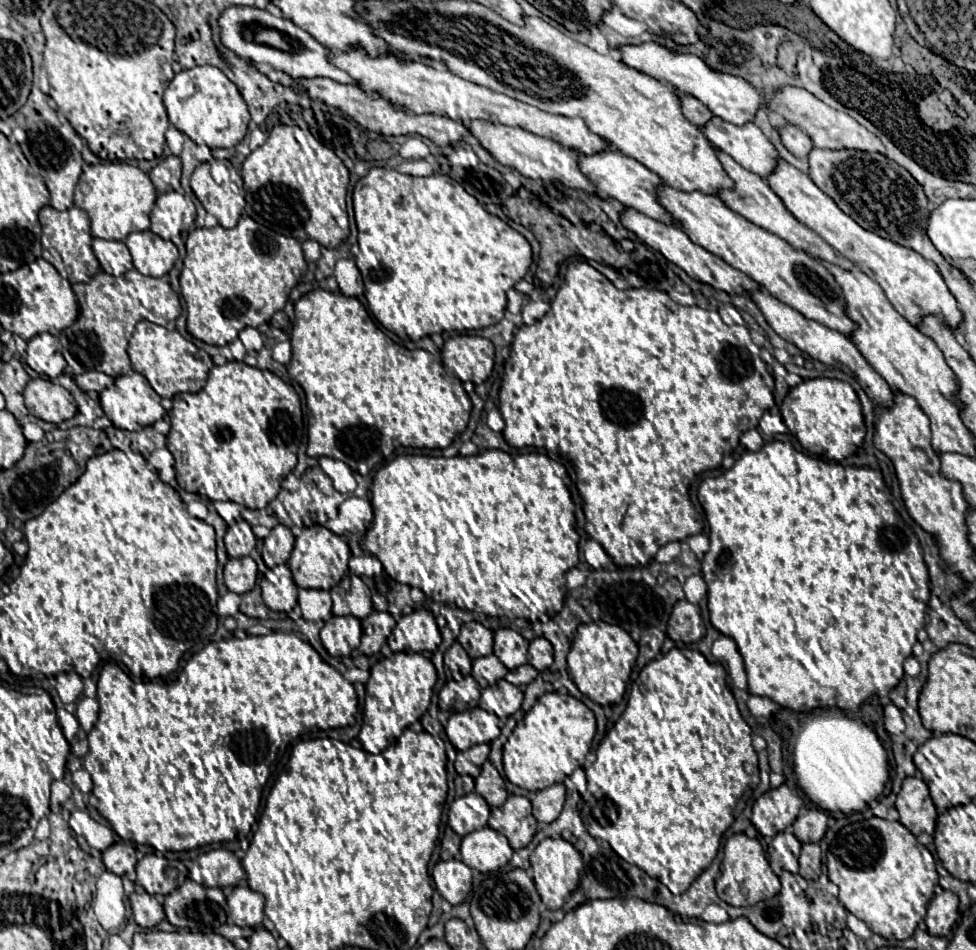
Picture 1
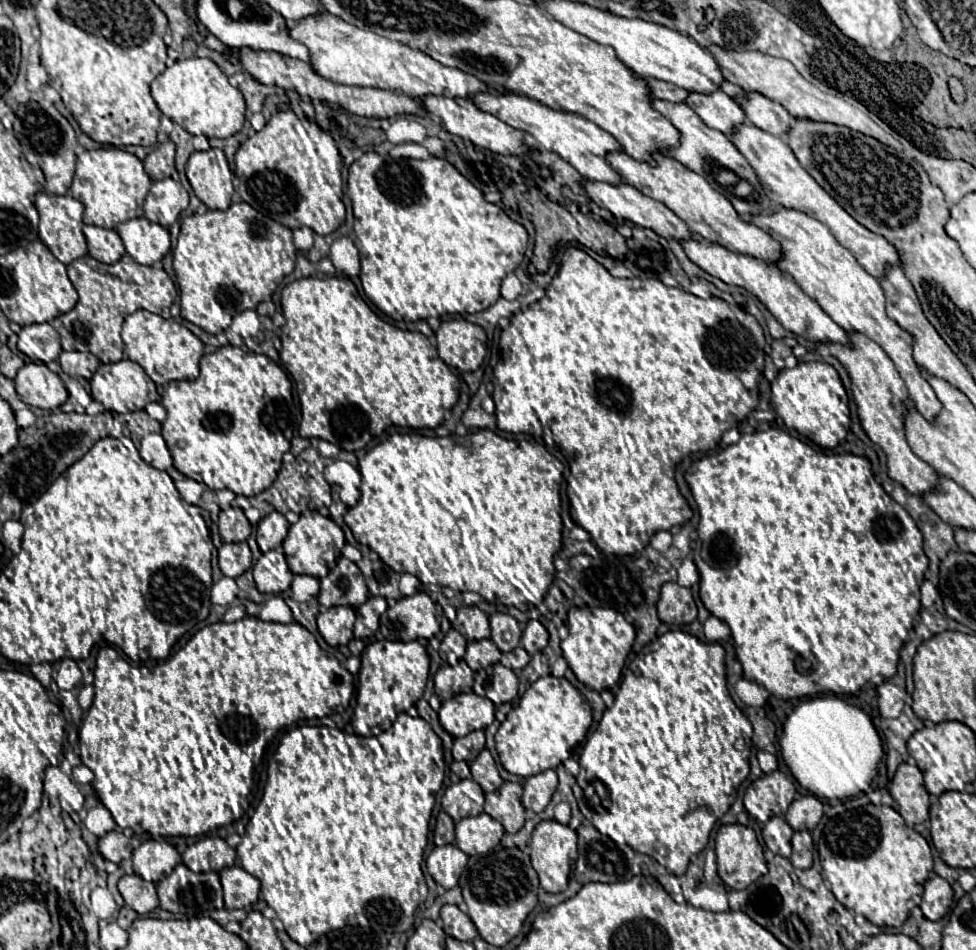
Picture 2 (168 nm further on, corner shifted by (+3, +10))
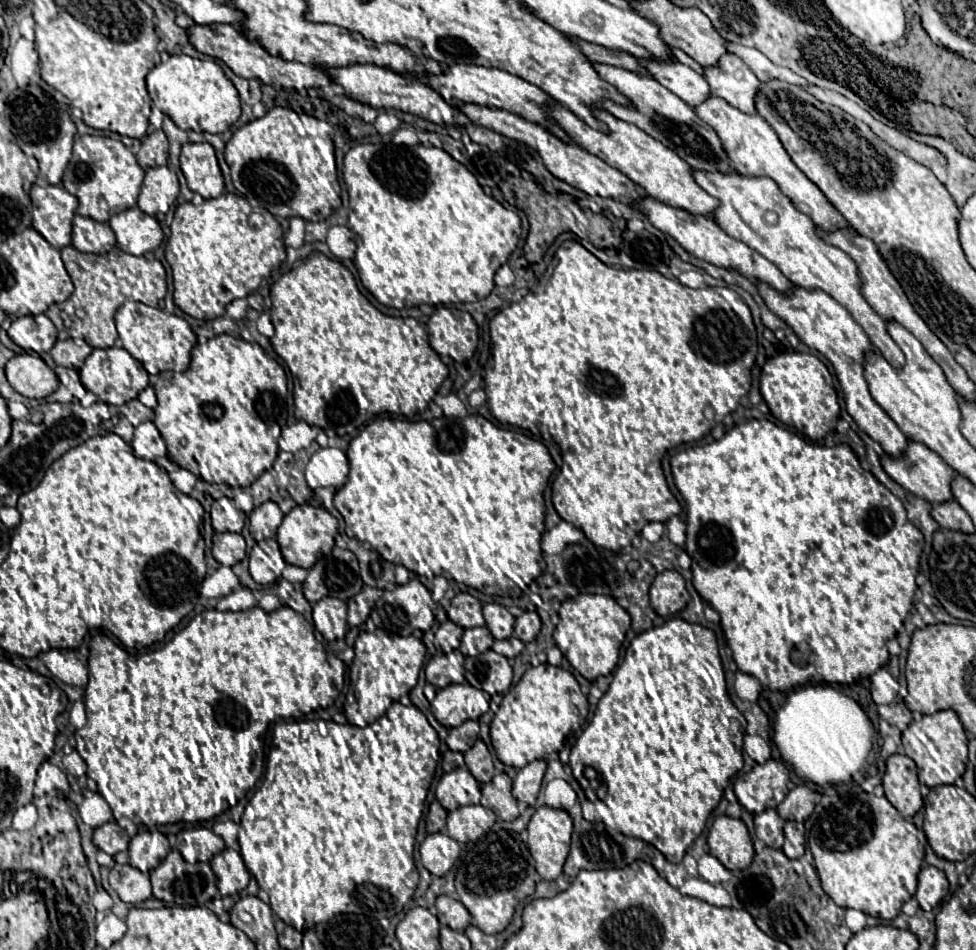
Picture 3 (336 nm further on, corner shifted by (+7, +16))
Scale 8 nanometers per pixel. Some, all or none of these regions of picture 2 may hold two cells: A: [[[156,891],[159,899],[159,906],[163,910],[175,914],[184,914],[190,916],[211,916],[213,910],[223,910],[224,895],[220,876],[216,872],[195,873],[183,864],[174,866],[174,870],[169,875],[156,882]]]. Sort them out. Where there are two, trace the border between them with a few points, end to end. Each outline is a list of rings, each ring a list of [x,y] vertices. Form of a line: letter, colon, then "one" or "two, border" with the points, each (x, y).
A: one

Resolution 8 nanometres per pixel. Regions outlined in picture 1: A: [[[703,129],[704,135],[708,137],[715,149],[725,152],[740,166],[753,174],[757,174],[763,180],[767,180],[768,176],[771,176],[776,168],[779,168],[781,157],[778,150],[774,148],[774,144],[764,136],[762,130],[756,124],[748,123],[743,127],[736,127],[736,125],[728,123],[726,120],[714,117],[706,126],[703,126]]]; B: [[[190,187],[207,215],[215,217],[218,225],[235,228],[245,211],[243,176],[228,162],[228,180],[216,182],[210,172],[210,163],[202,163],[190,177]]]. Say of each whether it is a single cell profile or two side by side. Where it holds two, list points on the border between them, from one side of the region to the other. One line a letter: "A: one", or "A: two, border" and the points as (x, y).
A: one
B: one

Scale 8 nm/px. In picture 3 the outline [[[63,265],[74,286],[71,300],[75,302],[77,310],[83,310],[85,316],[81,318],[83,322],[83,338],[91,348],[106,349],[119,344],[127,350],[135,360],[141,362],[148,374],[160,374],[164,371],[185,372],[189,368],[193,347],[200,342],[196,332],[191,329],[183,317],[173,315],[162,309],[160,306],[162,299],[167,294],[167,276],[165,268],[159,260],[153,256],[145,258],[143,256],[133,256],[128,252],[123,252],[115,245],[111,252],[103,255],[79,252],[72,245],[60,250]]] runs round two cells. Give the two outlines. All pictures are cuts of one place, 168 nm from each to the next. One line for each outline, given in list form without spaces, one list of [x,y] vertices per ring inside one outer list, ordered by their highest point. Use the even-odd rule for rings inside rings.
[[[72,245],[60,250],[63,265],[74,286],[71,300],[75,302],[77,310],[83,310],[83,338],[91,348],[106,349],[117,346],[119,339],[115,324],[117,310],[127,302],[141,302],[151,307],[160,306],[167,294],[167,276],[165,268],[153,256],[133,256],[123,252],[115,245],[111,252],[103,255],[79,252]]]
[[[127,300],[117,310],[115,324],[119,344],[152,375],[164,371],[185,372],[191,363],[193,347],[200,342],[183,317],[168,313],[161,306],[151,307],[134,300]]]

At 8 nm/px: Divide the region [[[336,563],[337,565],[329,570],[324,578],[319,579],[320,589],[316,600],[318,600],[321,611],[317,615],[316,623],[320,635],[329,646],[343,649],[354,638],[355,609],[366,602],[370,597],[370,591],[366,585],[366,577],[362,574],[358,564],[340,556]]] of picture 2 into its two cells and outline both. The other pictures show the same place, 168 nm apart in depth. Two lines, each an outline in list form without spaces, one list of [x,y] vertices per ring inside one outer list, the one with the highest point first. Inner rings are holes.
[[[340,557],[337,565],[329,570],[324,578],[319,579],[320,589],[316,600],[321,609],[331,606],[361,606],[370,597],[366,577],[358,564]]]
[[[342,605],[321,609],[316,623],[320,635],[329,646],[343,649],[354,638],[355,612],[356,610],[352,606]]]

